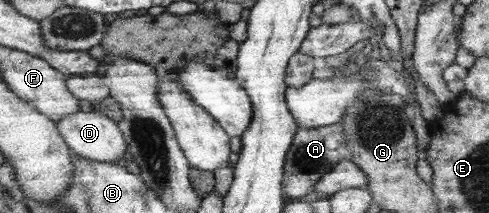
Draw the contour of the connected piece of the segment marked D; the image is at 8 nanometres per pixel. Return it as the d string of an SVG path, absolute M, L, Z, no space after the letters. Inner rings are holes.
M99 110L79 111L77 114L62 118L58 122L58 129L76 155L93 161L117 162L119 158L125 156L125 152L129 149L126 135L119 123Z

